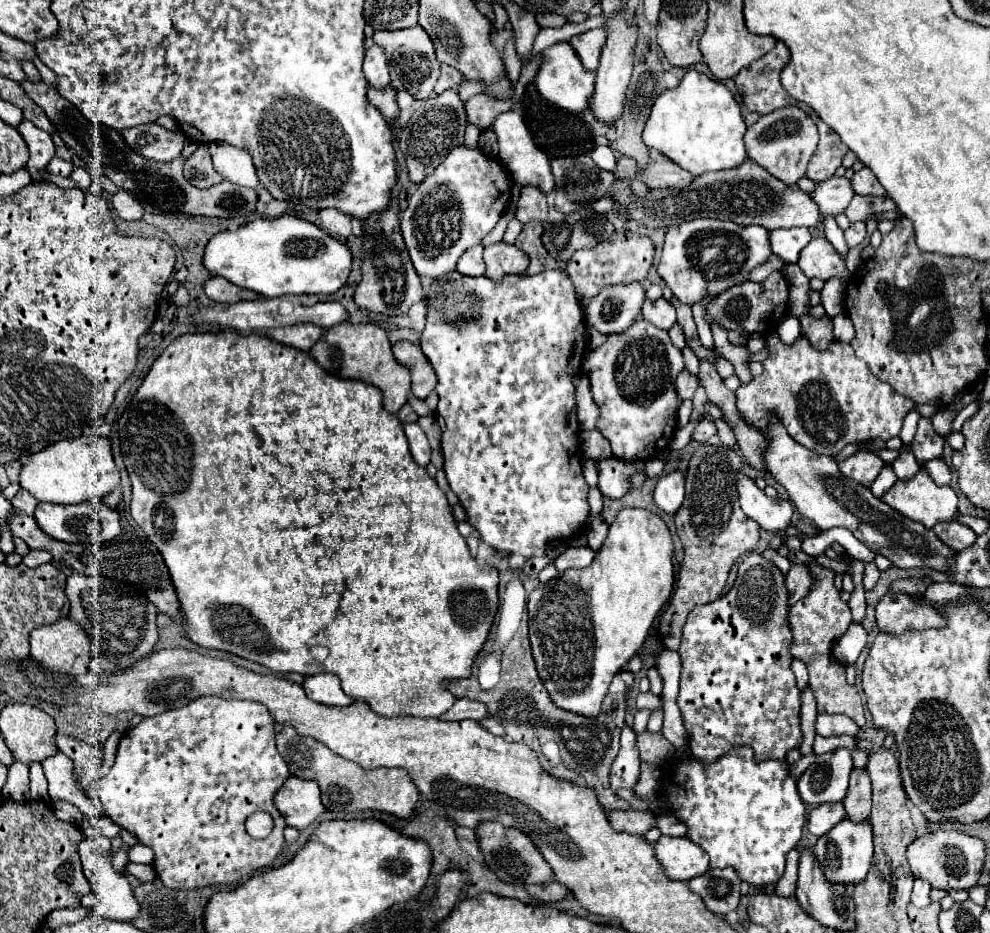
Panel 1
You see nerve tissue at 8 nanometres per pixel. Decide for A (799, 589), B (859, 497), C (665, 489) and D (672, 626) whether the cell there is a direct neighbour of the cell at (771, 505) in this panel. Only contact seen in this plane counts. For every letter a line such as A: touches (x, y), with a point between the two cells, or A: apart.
A: apart
B: touches (793, 504)
C: apart
D: touches (739, 503)

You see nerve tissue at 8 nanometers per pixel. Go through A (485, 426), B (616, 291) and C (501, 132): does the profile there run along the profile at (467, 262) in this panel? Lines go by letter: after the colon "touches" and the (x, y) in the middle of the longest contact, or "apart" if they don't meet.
A: touches (467, 275)
B: apart
C: apart

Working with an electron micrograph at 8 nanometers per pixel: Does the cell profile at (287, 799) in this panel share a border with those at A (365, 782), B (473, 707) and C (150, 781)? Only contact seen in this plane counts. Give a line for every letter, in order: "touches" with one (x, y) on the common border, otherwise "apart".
A: touches (316, 783)
B: apart
C: touches (275, 803)

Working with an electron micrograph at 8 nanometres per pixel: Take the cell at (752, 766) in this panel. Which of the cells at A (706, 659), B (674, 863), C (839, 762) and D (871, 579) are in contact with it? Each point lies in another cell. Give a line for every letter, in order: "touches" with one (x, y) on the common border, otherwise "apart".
A: touches (729, 749)
B: touches (700, 847)
C: touches (799, 794)
D: apart

